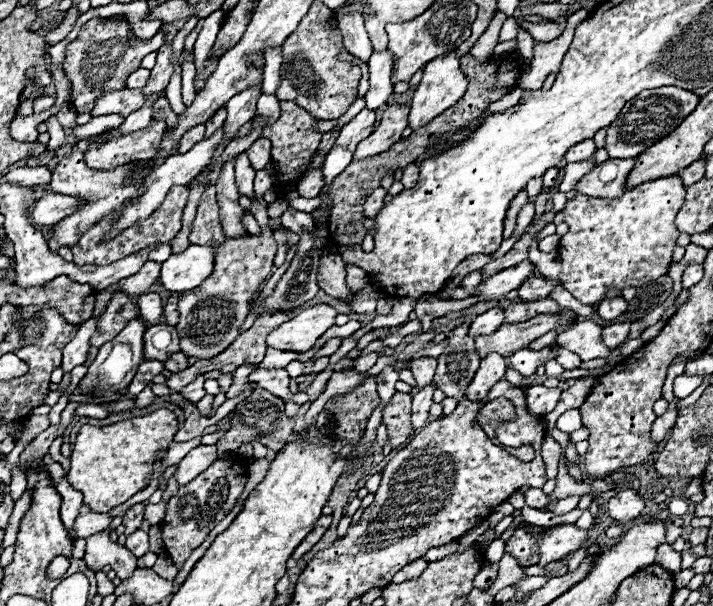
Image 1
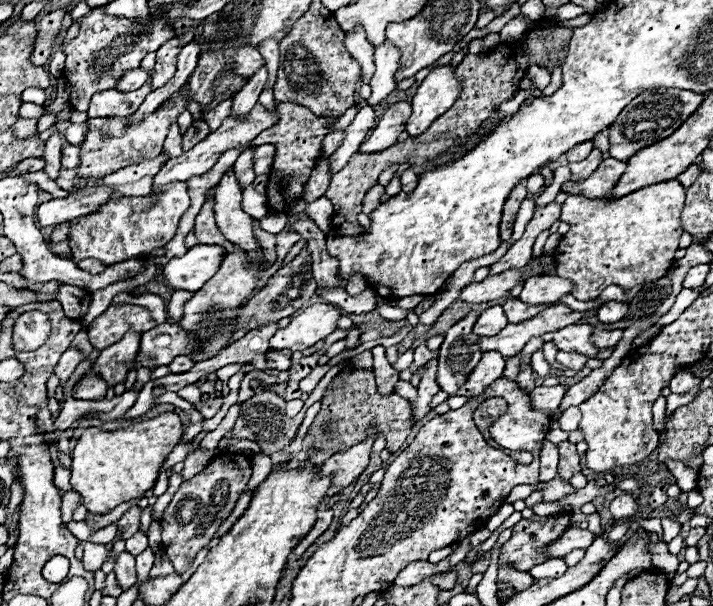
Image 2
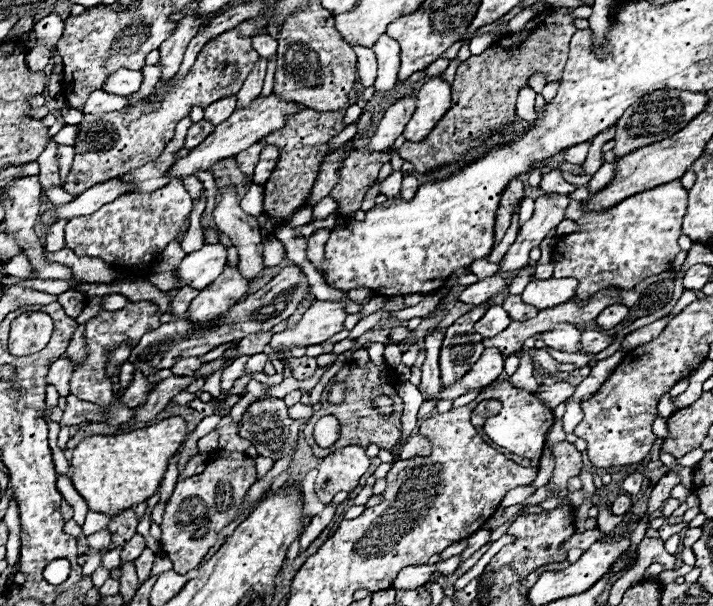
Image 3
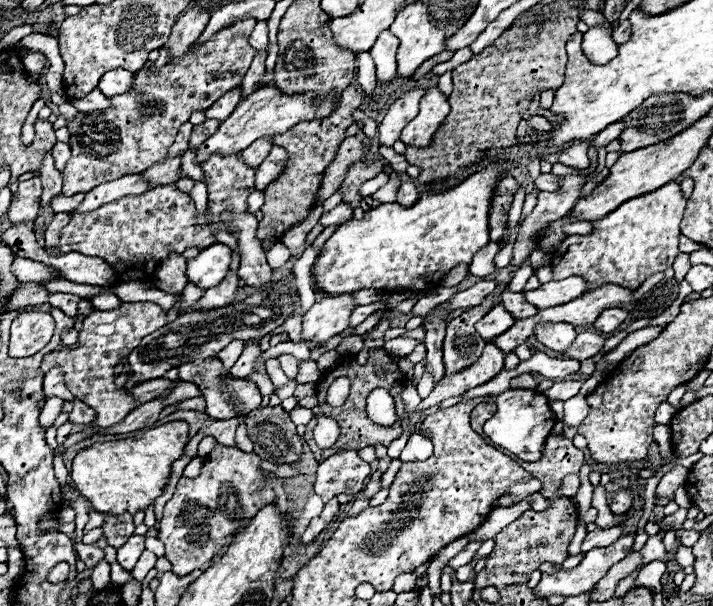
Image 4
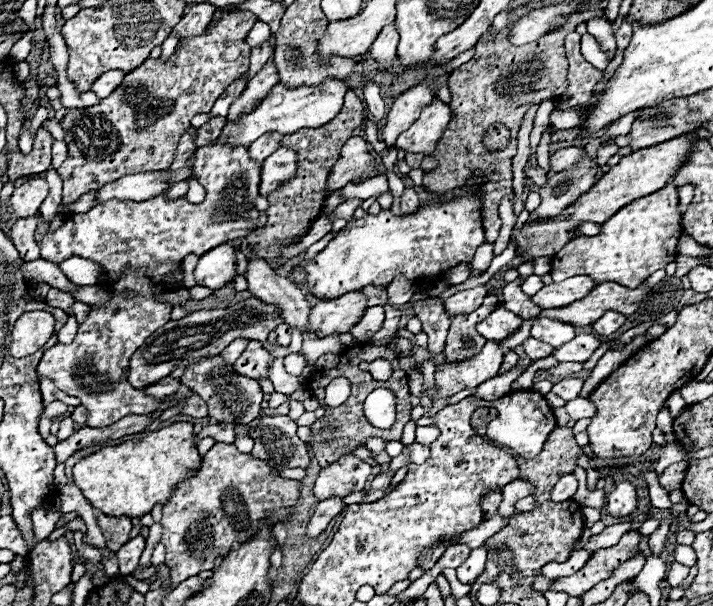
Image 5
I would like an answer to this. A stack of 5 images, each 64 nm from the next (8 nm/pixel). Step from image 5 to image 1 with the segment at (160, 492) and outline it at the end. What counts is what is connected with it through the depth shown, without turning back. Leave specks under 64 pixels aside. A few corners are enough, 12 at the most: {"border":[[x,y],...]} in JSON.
{"border":[[178,418],[84,424],[68,482],[92,512],[150,484]]}

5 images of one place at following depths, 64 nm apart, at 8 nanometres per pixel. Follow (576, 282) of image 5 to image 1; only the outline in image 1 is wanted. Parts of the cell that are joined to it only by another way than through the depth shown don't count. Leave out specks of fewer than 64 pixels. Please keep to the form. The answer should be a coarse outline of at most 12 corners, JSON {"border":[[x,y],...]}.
{"border":[[532,276],[518,288],[524,302],[544,300],[560,282]]}

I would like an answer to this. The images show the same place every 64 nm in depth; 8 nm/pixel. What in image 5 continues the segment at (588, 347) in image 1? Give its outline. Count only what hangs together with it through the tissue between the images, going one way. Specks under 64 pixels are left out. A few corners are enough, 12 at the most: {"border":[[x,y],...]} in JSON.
{"border":[[534,318],[530,336],[560,348],[576,334],[572,324]]}

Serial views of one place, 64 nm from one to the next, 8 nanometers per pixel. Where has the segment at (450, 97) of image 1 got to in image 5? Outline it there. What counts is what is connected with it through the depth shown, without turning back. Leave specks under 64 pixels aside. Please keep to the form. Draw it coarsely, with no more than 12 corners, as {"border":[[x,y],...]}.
{"border":[[438,98],[398,136],[396,148],[432,154],[450,106]]}

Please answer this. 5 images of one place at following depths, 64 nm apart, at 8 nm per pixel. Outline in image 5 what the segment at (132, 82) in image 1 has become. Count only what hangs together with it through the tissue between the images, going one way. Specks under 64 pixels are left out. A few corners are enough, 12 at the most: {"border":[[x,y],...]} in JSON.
{"border":[[124,72],[104,74],[90,86],[98,98],[108,96],[122,82]]}

